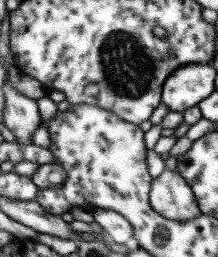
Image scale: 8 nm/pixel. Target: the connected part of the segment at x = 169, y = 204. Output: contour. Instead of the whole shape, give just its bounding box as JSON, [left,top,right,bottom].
[150,171,200,221]

